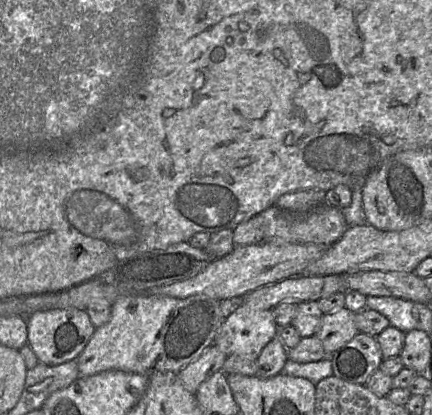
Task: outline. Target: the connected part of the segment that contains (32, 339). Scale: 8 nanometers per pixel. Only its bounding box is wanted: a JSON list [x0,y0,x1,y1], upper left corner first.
[26,308,96,366]

